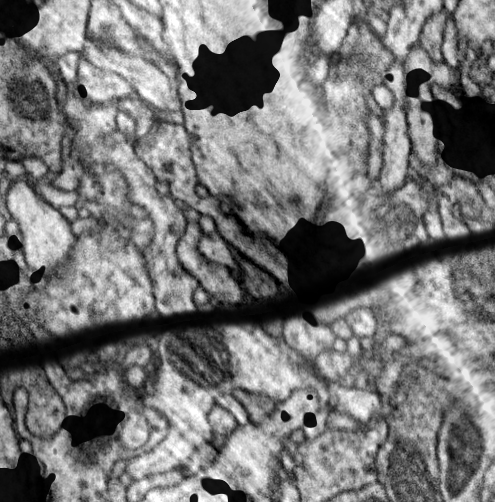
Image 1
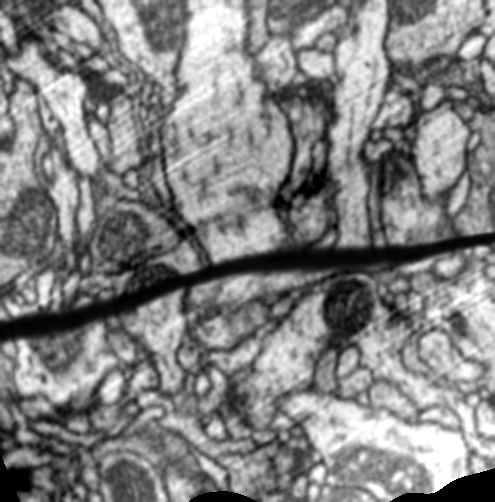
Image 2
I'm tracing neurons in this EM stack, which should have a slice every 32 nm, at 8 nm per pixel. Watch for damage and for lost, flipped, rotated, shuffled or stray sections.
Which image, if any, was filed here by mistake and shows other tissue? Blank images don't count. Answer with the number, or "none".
none

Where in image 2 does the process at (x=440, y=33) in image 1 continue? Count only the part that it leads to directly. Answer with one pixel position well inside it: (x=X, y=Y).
(x=14, y=231)

